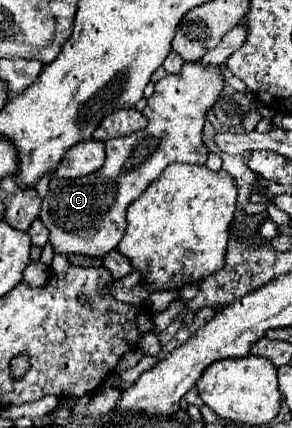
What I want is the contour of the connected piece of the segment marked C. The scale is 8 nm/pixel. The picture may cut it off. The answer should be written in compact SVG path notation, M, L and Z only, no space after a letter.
M185 63L179 73L165 75L155 83L155 91L143 109L149 121L143 131L105 141L105 163L101 169L79 179L53 177L49 181L49 191L43 197L39 217L51 233L49 241L53 243L55 253L105 257L119 245L127 229L127 207L169 163L179 161L203 165L209 153L201 139L205 113L213 107L221 89L223 77L217 67Z

